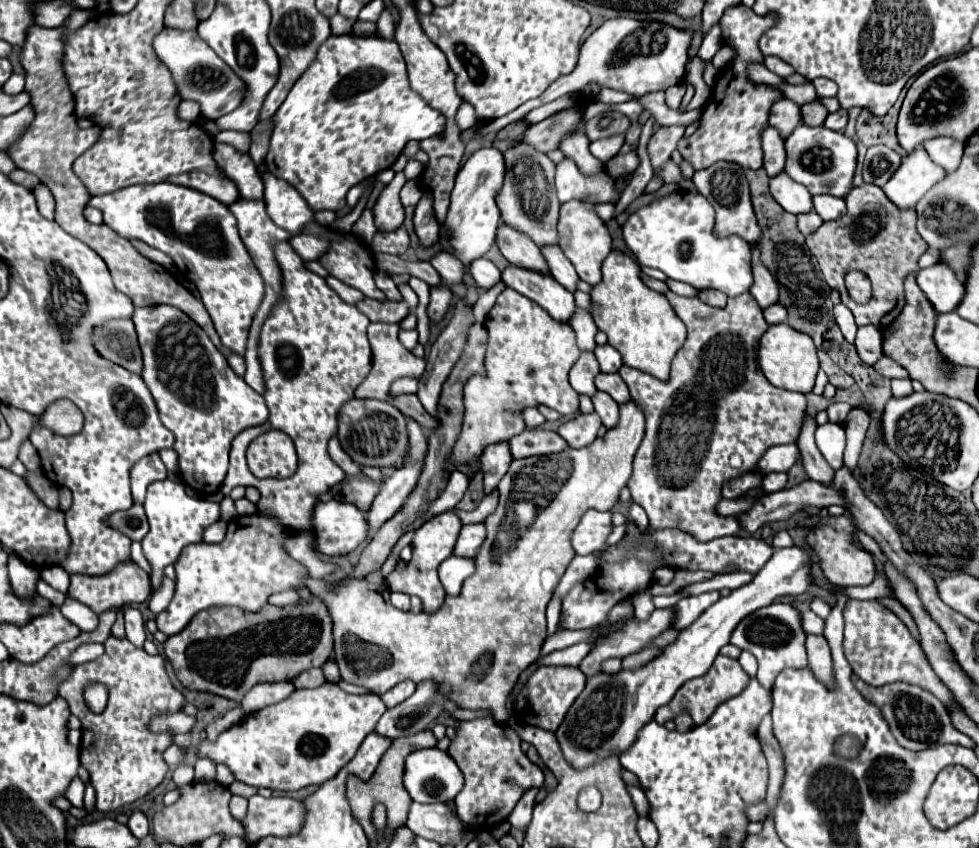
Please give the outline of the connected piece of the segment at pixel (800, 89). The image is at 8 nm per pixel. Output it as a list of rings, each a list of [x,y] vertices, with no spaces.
[[[808,81],[808,83],[802,83],[802,85],[771,85],[773,88],[780,89],[788,99],[792,99],[794,103],[798,105],[804,105],[804,103],[810,103],[816,99],[816,91],[814,91],[814,85]]]

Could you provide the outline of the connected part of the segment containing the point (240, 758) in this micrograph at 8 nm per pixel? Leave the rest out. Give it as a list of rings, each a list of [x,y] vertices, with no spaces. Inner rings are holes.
[[[334,683],[314,689],[296,689],[280,703],[250,713],[226,729],[216,741],[196,745],[198,759],[226,765],[236,781],[276,791],[298,791],[332,779],[358,751],[368,733],[384,715],[386,705],[378,695],[350,695]]]

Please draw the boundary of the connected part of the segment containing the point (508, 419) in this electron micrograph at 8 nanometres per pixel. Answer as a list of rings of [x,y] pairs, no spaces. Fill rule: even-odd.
[[[510,287],[498,295],[484,327],[488,331],[486,375],[472,375],[464,385],[466,413],[460,437],[444,469],[448,475],[458,465],[478,461],[488,445],[522,433],[526,429],[522,409],[546,405],[562,415],[580,413],[580,395],[568,383],[568,373],[580,357],[572,327],[554,321],[540,305]]]

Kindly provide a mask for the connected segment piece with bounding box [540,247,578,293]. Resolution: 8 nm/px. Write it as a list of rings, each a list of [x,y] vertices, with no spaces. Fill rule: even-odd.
[[[542,247],[540,249],[544,259],[546,259],[546,265],[550,269],[550,275],[560,283],[564,285],[568,291],[576,291],[576,283],[578,283],[578,273],[574,269],[574,265],[566,259],[566,255],[562,253],[560,247]]]

